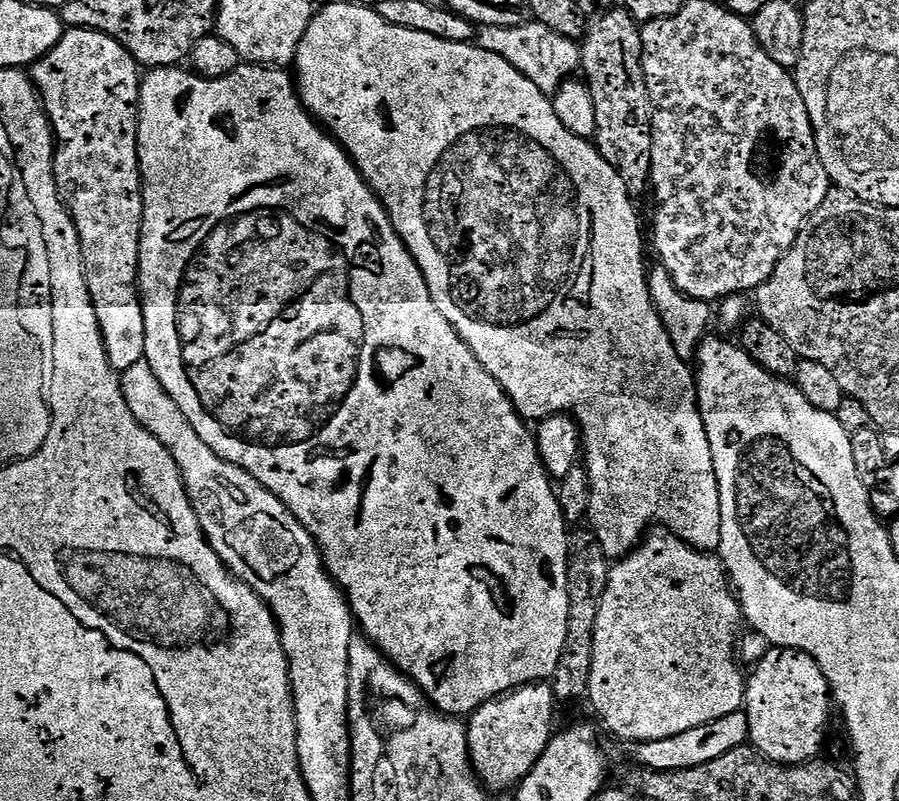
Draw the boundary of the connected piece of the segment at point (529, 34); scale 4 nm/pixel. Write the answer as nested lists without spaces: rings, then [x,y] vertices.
[[[528,22],[525,28],[508,27],[493,27],[489,31],[493,32],[485,38],[483,47],[492,56],[499,57],[509,67],[519,72],[537,92],[541,94],[555,93],[569,79],[567,76],[572,71],[575,73],[579,69],[580,49],[575,41],[567,40],[564,36],[559,36],[546,26],[535,22]]]

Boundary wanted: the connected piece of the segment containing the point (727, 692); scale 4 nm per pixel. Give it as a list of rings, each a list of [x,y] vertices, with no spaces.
[[[649,535],[631,554],[611,565],[608,573],[608,589],[602,594],[598,606],[598,618],[592,631],[592,673],[588,683],[587,699],[596,700],[596,708],[604,719],[604,724],[616,736],[631,742],[648,740],[666,740],[682,734],[686,730],[694,730],[703,724],[726,718],[730,714],[741,711],[744,706],[745,673],[740,673],[736,665],[738,660],[738,636],[736,627],[742,624],[742,613],[739,603],[730,587],[730,581],[723,564],[711,555],[697,552],[680,540],[664,536]]]

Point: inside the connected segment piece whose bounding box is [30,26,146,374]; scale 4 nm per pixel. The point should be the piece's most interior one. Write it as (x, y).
(89, 85)

